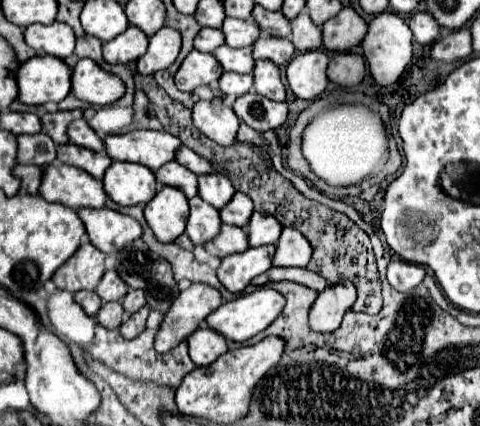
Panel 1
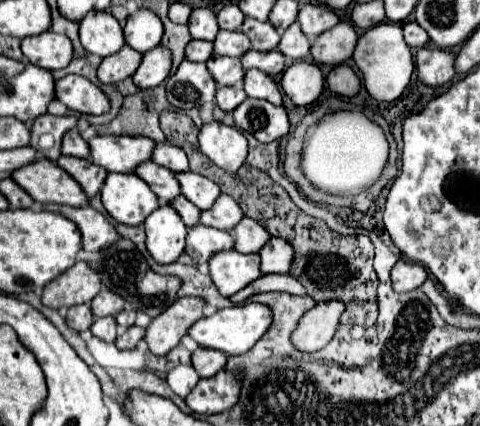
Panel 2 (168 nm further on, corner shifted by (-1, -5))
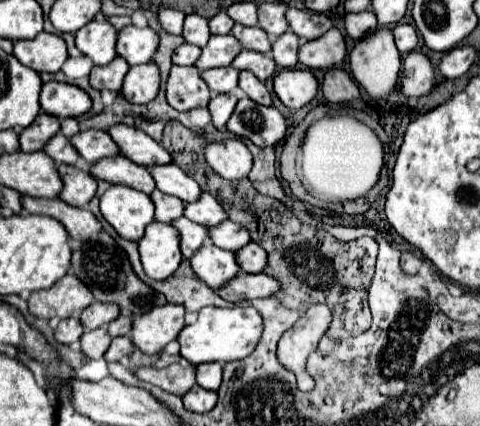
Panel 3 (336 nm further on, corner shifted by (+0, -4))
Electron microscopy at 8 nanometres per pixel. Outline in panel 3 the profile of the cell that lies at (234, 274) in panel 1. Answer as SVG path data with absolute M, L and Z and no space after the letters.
M205 241L205 245L191 257L191 267L197 277L205 281L213 291L219 291L225 281L231 281L241 271L235 253L219 249L211 241Z

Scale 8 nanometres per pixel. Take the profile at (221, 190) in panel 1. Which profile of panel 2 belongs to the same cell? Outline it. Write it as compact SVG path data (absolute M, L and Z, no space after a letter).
M176 172L174 176L178 178L178 184L182 186L182 196L188 198L200 210L208 210L220 196L220 188L200 174Z

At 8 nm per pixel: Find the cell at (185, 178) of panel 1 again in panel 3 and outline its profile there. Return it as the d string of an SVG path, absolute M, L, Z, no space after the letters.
M127 157L101 159L95 165L91 165L91 173L97 179L105 179L109 183L123 183L123 185L139 189L147 195L151 195L155 191L155 181L153 181L153 175L149 173L149 169L133 163Z

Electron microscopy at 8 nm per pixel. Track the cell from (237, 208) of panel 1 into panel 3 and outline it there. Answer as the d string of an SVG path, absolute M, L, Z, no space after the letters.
M203 193L199 201L185 205L185 217L205 227L217 227L227 219L227 211L211 193Z

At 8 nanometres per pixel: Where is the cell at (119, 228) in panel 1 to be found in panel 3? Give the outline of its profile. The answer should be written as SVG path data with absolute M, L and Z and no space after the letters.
M23 197L21 203L23 203L23 209L27 213L49 215L49 217L61 221L65 225L65 229L67 229L67 233L69 233L71 239L87 241L93 235L99 235L103 231L99 219L89 209L67 205L61 199L33 199L33 197Z

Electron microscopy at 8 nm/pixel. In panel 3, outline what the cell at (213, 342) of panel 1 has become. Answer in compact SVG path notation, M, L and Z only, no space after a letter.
M213 363L213 365L197 365L197 383L205 389L217 391L221 385L221 365Z

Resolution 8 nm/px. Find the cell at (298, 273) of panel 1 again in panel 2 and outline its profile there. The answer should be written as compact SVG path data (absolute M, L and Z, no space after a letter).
M266 274L266 276L260 276L258 280L250 282L250 286L242 288L240 292L232 294L230 300L234 304L240 304L260 292L290 292L294 296L306 296L304 286L296 278L292 278L290 274Z

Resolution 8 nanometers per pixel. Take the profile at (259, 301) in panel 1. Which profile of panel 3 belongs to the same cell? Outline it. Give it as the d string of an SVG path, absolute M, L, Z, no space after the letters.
M205 307L199 311L195 323L183 327L177 341L181 343L181 355L189 359L193 365L209 361L229 363L253 353L253 349L261 339L261 333L263 333L263 317L255 307L229 307L229 309Z

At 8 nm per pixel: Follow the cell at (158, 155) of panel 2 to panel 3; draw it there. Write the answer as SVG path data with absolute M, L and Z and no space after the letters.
M113 125L109 135L121 145L121 155L129 157L131 161L153 167L153 165L167 165L173 161L171 153L165 151L157 141L153 141L147 133L139 129L129 129L127 125Z

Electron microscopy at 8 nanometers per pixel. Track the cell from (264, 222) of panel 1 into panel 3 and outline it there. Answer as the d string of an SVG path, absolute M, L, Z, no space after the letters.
M229 219L223 221L221 225L209 229L209 237L211 237L211 241L213 241L217 247L221 247L221 249L225 249L225 251L239 251L239 249L243 249L247 243L251 243L249 231L247 231L243 225L233 223L233 221L229 221Z

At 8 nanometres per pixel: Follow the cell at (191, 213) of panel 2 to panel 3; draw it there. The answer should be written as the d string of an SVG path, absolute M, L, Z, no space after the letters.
M153 191L151 193L151 201L155 205L155 219L157 221L163 221L163 223L169 223L169 221L175 221L179 217L183 217L183 209L185 209L185 203L179 199L179 197L173 197L173 195L165 195L161 191Z

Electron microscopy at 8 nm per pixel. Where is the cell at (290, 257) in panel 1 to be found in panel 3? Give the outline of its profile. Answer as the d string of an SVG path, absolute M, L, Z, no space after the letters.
M249 243L245 245L245 249L237 251L237 259L241 261L241 269L245 273L261 273L269 261L267 251L257 243Z

